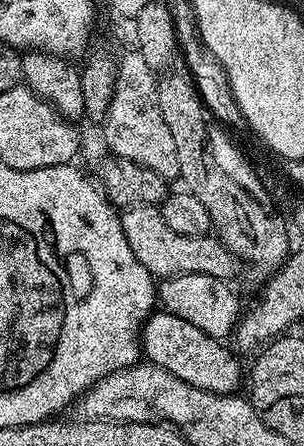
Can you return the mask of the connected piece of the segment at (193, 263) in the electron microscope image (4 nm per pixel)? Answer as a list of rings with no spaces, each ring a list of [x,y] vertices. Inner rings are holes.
[[[126,207],[120,212],[123,225],[123,237],[127,237],[127,245],[131,245],[131,253],[147,269],[150,275],[158,280],[170,279],[176,275],[199,273],[216,279],[232,280],[232,275],[239,268],[239,260],[222,245],[220,239],[212,234],[199,237],[183,237],[183,233],[175,233],[163,221],[160,210],[151,207]]]

